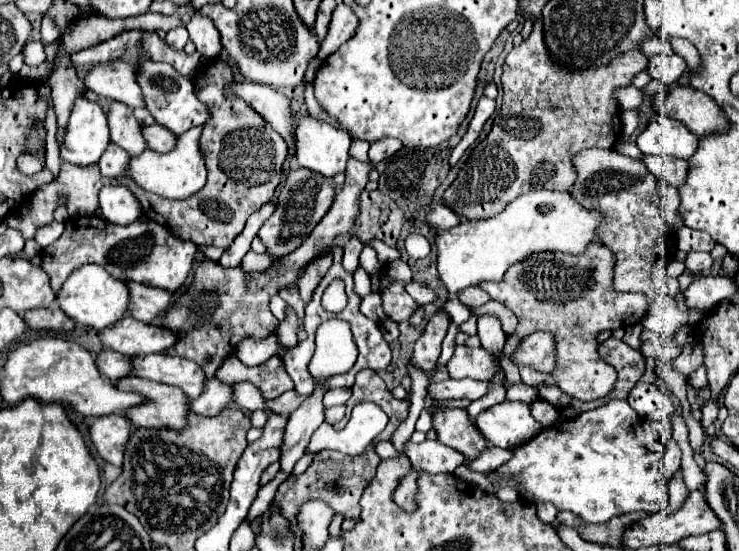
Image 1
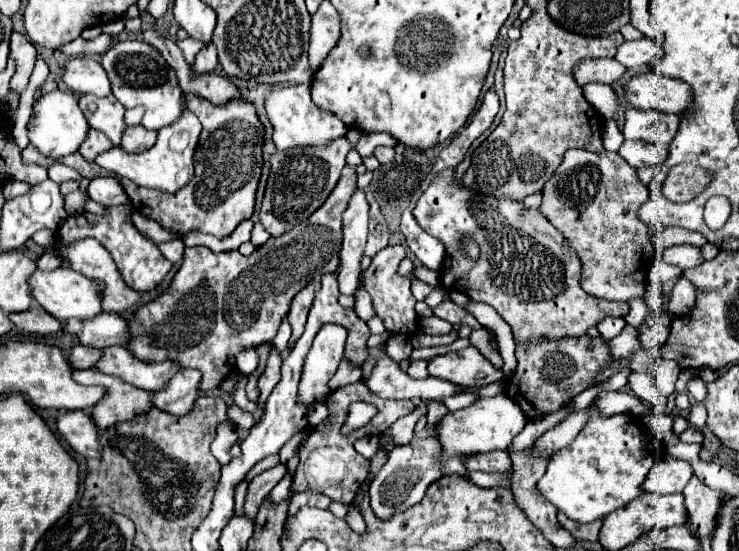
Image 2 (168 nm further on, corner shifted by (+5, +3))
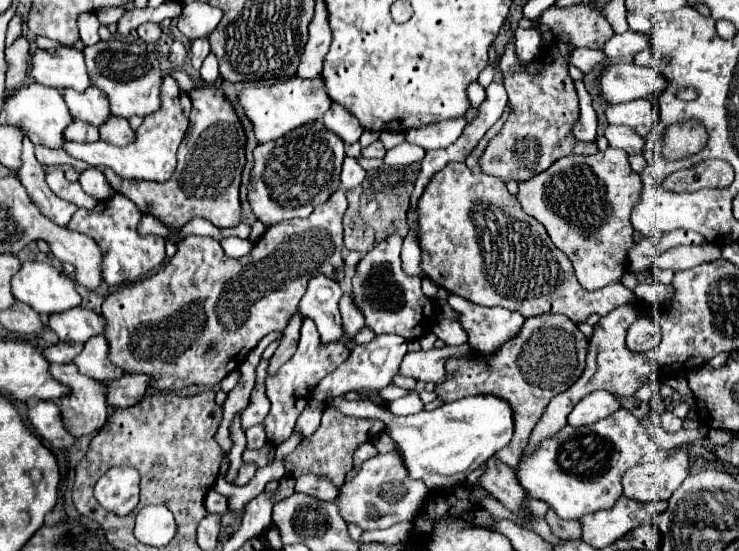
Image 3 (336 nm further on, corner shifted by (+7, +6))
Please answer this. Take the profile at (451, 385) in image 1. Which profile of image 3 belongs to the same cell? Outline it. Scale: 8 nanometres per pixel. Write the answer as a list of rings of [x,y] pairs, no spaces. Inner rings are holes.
[[[381,334],[375,336],[369,344],[361,344],[355,346],[349,354],[349,358],[335,370],[331,372],[327,378],[323,378],[317,386],[317,392],[313,394],[319,400],[325,400],[325,394],[333,394],[333,396],[343,396],[347,392],[355,392],[359,388],[375,388],[381,390],[387,384],[391,384],[397,366],[400,365],[403,356],[407,353],[407,341],[405,338],[397,334]]]

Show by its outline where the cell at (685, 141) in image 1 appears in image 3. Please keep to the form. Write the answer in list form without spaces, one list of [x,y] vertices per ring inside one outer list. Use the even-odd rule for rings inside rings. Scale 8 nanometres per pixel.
[[[631,100],[625,104],[613,104],[605,110],[609,124],[627,124],[631,126],[639,136],[647,136],[653,122],[655,122],[655,110],[651,100]]]

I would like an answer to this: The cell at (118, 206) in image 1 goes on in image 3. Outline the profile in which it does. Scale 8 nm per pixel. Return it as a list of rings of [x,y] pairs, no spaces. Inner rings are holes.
[[[87,168],[87,170],[83,170],[83,172],[79,174],[79,184],[83,186],[83,190],[85,190],[87,194],[91,194],[91,196],[95,196],[95,198],[99,198],[99,200],[107,200],[107,198],[111,198],[111,196],[115,194],[115,190],[109,186],[109,182],[107,182],[107,178],[103,176],[103,172],[97,170],[97,168]]]

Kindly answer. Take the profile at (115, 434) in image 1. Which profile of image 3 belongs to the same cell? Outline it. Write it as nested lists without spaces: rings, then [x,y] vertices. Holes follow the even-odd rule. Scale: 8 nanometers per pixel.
[[[39,400],[35,406],[27,412],[29,424],[35,428],[35,432],[47,440],[55,448],[71,448],[75,444],[75,438],[65,432],[59,416],[59,406],[49,400]]]

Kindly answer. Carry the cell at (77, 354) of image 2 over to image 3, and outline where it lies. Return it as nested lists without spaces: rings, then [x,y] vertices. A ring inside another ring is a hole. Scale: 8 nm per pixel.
[[[59,342],[59,344],[55,344],[55,346],[45,348],[43,352],[45,352],[47,362],[67,364],[67,362],[71,362],[71,360],[81,352],[81,348],[83,348],[83,346],[77,344],[77,342]]]

